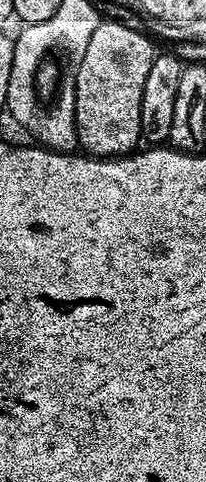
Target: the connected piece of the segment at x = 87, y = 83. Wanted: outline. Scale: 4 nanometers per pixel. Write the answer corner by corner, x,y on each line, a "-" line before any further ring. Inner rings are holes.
102,21
91,33
87,49
79,56
77,80
71,83
75,97
75,121
77,122
77,142
84,154
94,157
120,157
138,150
142,142
141,118
139,109
143,105
143,81
151,70
155,48
141,31
128,27
125,23

